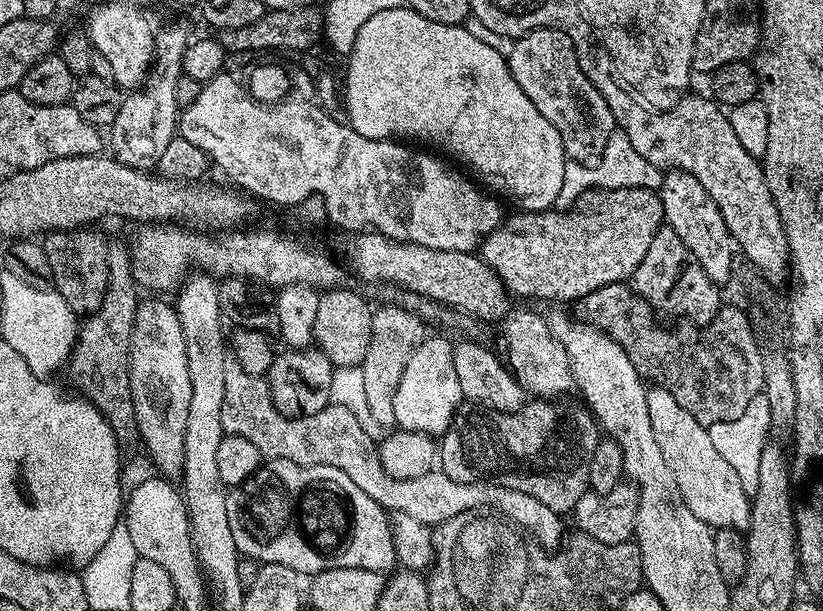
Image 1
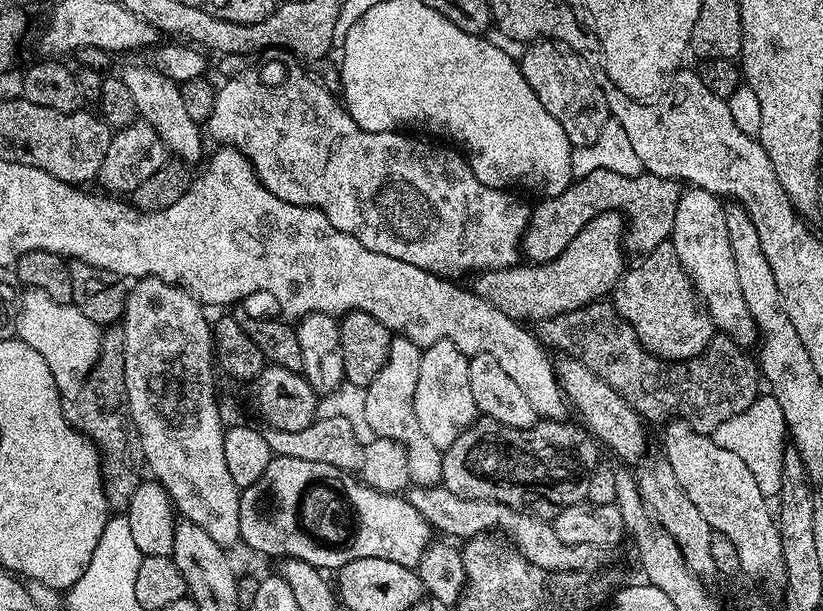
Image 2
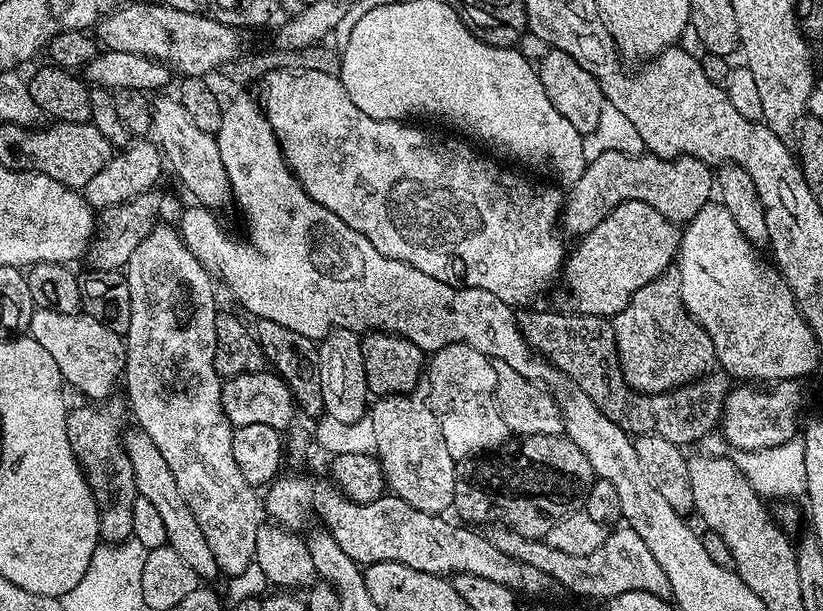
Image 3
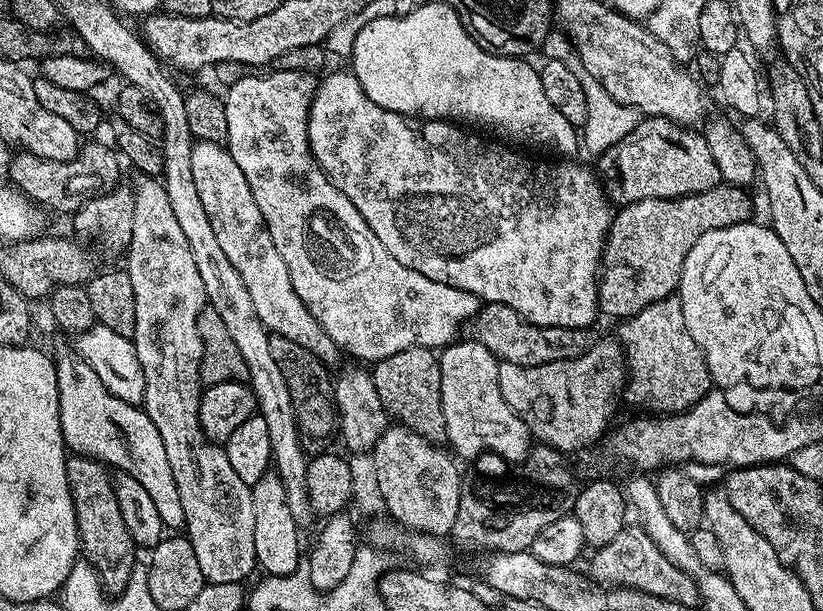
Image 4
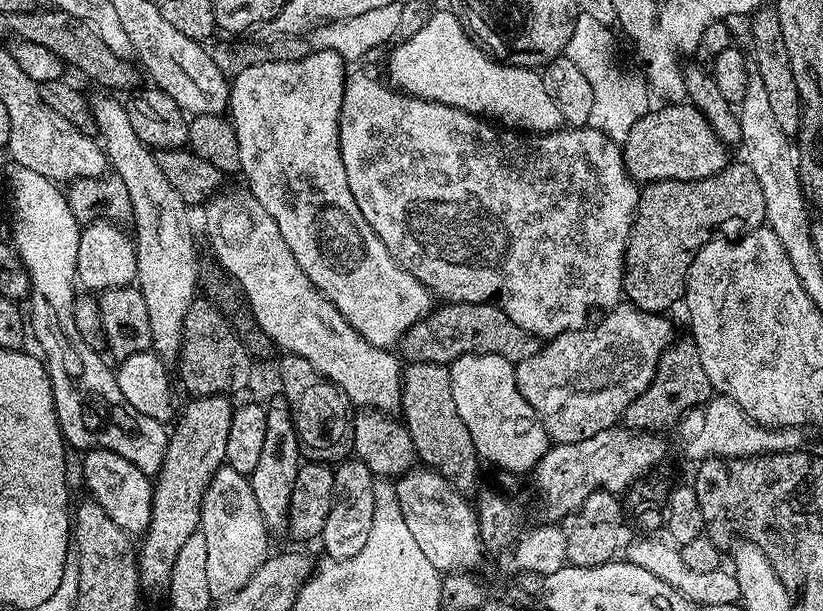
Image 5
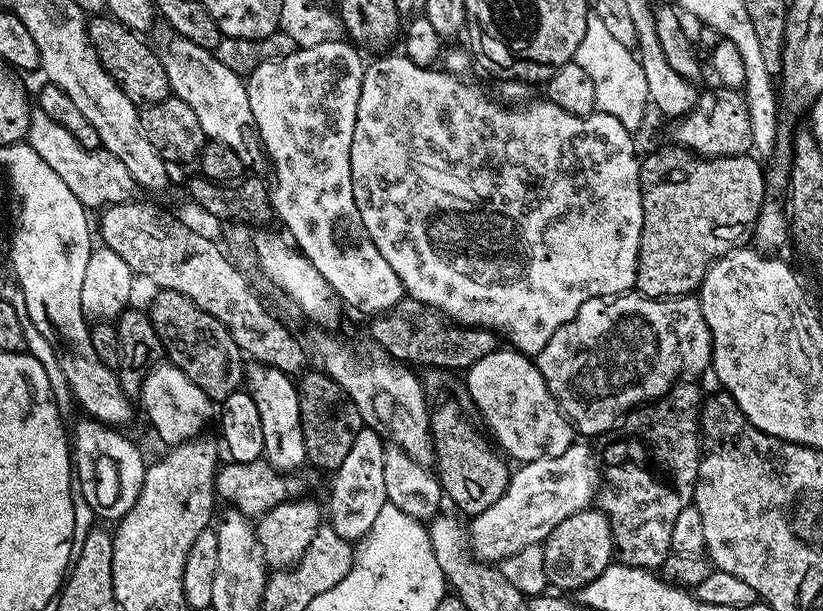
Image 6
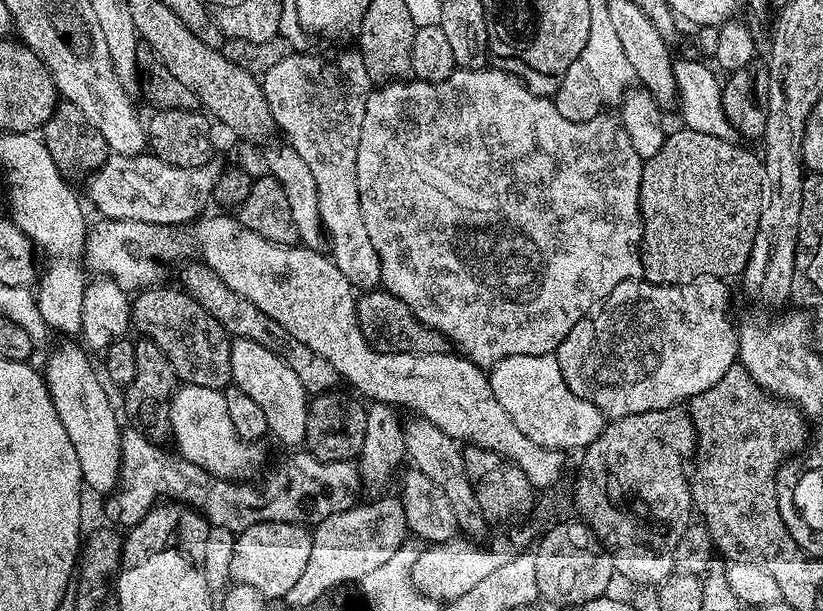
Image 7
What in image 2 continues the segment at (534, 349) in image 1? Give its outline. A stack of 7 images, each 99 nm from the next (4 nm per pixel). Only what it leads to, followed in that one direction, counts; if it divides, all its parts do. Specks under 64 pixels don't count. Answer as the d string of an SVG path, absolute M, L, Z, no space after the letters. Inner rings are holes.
M560 358L554 364L556 378L565 397L576 412L581 416L583 427L601 445L606 444L610 448L616 448L616 452L624 460L636 460L644 452L644 427L642 421L633 408L619 396L614 389L602 378L598 378L586 366L582 366L580 360Z

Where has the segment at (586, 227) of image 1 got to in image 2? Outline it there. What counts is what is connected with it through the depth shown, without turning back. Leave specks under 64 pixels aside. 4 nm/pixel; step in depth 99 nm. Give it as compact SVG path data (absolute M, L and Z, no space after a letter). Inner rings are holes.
M594 170L594 174L573 179L562 194L541 199L541 204L531 209L522 241L523 255L537 264L558 258L558 254L570 246L574 234L603 212L619 212L626 217L624 247L629 253L650 253L671 237L681 191L681 185L670 178L647 174L627 176L614 174L614 170Z

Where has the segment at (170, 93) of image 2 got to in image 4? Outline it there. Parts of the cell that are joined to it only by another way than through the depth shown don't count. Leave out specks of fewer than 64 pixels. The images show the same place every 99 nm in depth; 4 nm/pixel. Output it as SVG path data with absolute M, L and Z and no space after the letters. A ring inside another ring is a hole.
M195 141L190 154L190 170L194 174L194 187L198 189L198 198L202 198L202 207L206 210L206 218L210 218L210 226L222 246L226 258L230 258L234 270L238 270L258 318L262 318L265 328L273 336L291 338L298 346L306 346L325 366L332 366L341 349L322 330L322 326L306 310L302 298L292 285L290 270L286 262L282 262L282 254L278 254L278 246L274 246L274 238L268 225L264 222L262 210L258 210L258 202L254 202L254 194L250 194L250 182L246 182L246 174L238 167L238 162L228 153L224 144Z

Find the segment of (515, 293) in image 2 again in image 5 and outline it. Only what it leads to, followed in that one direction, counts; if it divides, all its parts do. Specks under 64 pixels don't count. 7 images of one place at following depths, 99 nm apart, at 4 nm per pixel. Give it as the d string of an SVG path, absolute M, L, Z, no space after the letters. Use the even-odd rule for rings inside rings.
M730 162L718 174L714 174L710 178L702 178L701 180L654 180L645 183L640 188L640 197L638 198L638 206L636 207L636 217L632 223L630 230L630 238L626 246L626 254L624 255L624 291L627 303L634 308L641 308L644 312L667 313L667 308L672 308L675 304L681 303L684 287L688 284L688 267L692 265L692 260L696 257L696 251L702 247L705 242L713 239L717 234L724 238L739 238L747 233L755 232L757 228L765 223L764 215L766 214L766 202L762 198L762 186L758 186L758 178L754 178L754 170L750 170L750 166L743 162Z

